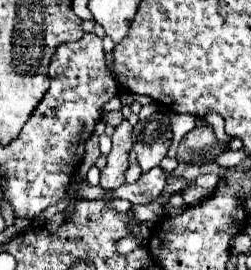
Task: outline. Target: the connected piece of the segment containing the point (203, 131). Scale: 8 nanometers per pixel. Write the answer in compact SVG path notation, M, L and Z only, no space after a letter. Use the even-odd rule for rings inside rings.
M195 126L191 132L185 134L183 142L179 144L177 158L179 158L179 162L195 160L195 164L211 162L211 160L215 160L217 154L225 152L223 146L225 144L221 144L215 138L211 126Z

